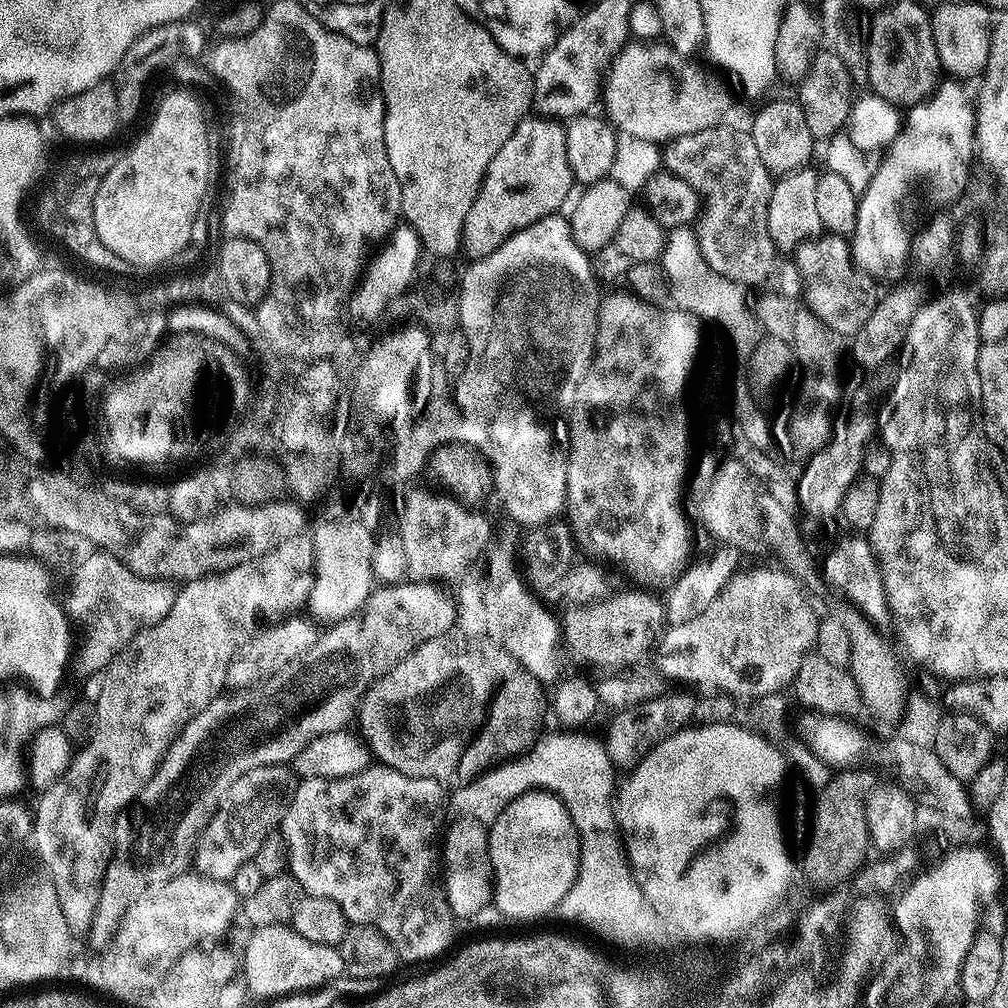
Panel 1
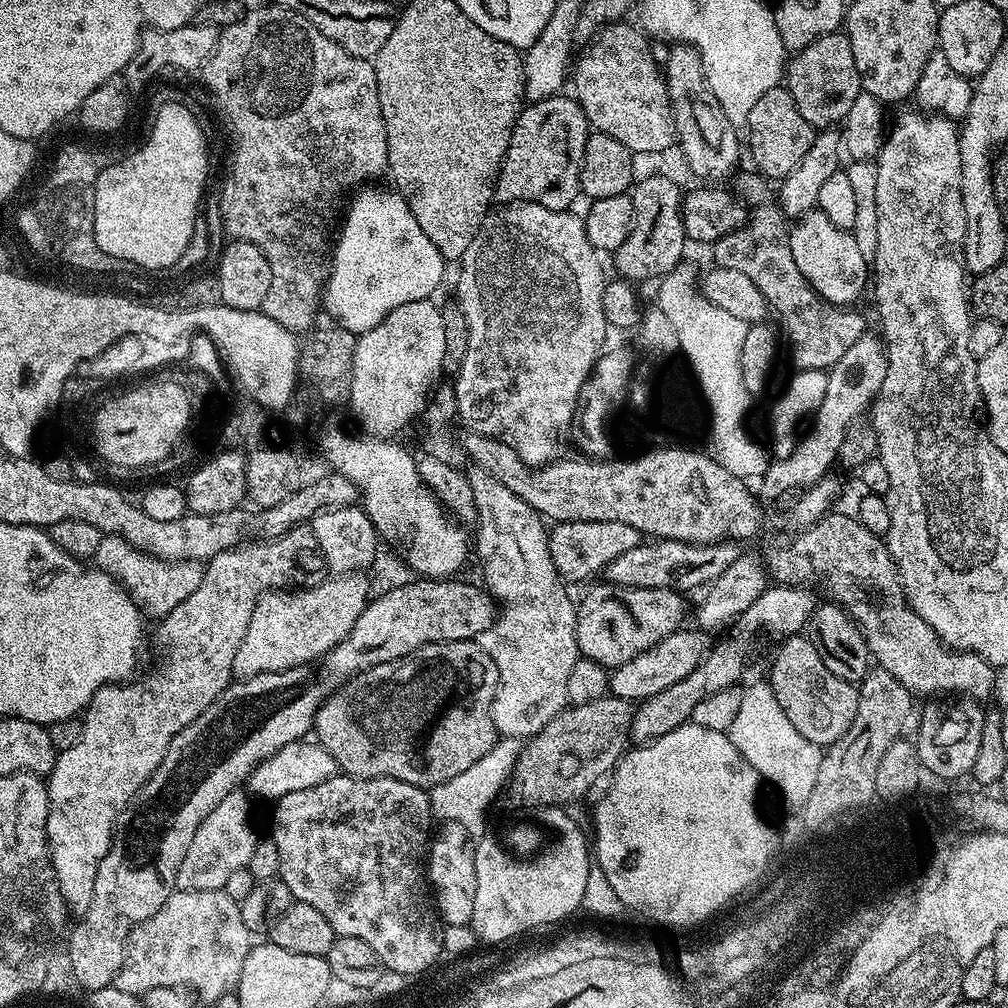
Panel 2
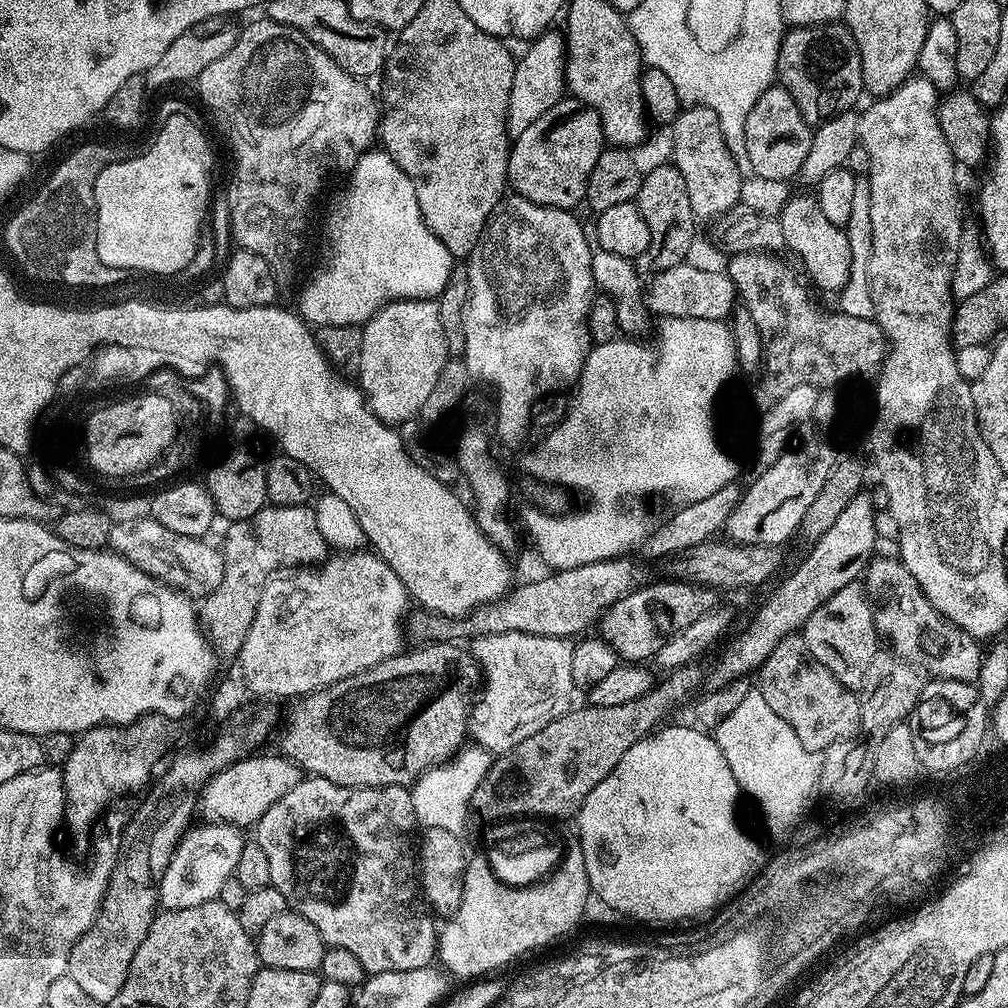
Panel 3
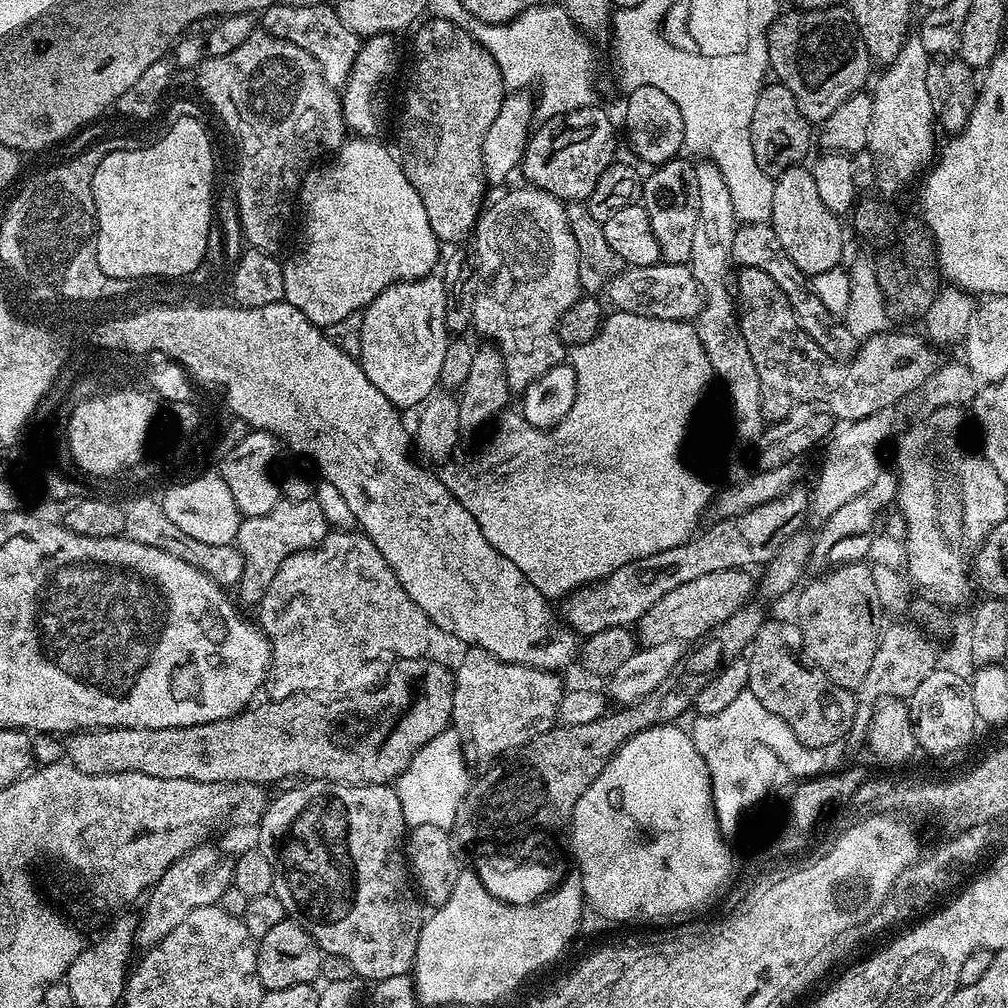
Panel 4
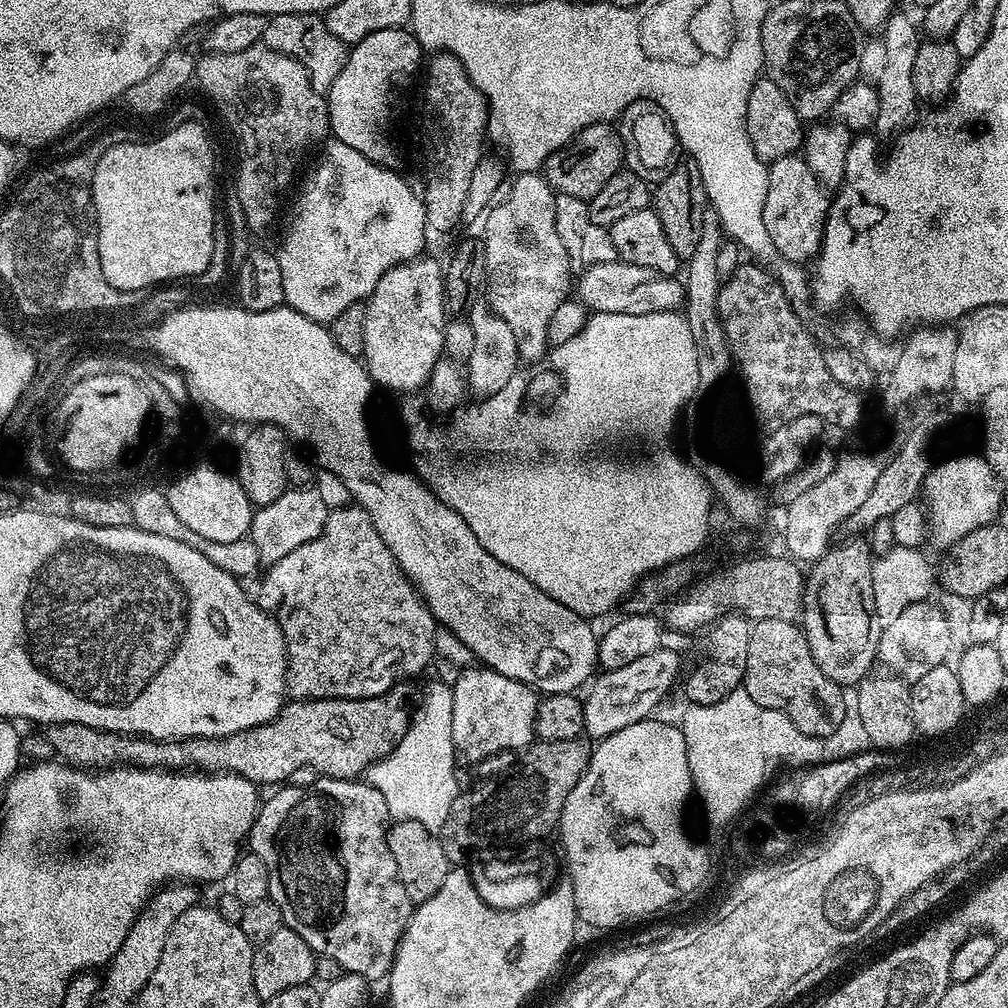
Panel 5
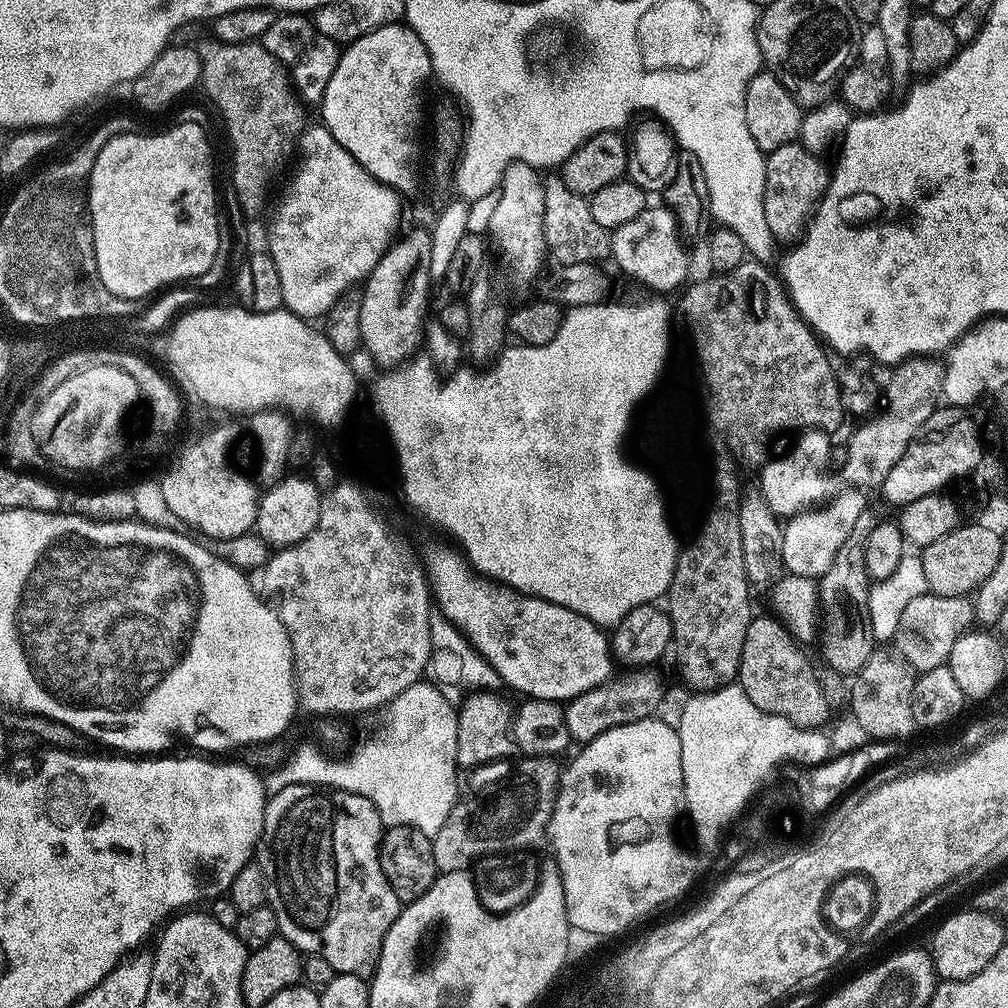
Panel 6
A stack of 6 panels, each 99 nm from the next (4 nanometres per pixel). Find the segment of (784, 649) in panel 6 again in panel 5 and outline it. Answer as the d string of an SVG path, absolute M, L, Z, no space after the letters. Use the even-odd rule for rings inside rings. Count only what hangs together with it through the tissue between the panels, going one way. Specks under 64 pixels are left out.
M766 618L752 624L742 687L758 706L785 712L807 736L828 737L841 725L847 710L845 689L819 669L801 625L782 618Z

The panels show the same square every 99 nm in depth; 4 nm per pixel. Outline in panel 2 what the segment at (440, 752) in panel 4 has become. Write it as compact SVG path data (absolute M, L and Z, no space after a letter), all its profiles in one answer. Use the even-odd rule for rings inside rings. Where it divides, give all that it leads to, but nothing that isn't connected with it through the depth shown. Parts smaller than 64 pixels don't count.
M497 739L495 746L486 754L482 754L482 758L474 762L474 766L469 766L467 770L462 770L462 774L436 785L430 792L433 817L440 822L445 820L458 822L458 826L462 826L473 838L485 835L488 807L495 802L496 795L500 791L503 793L507 789L516 759L520 756L521 747L519 739Z

